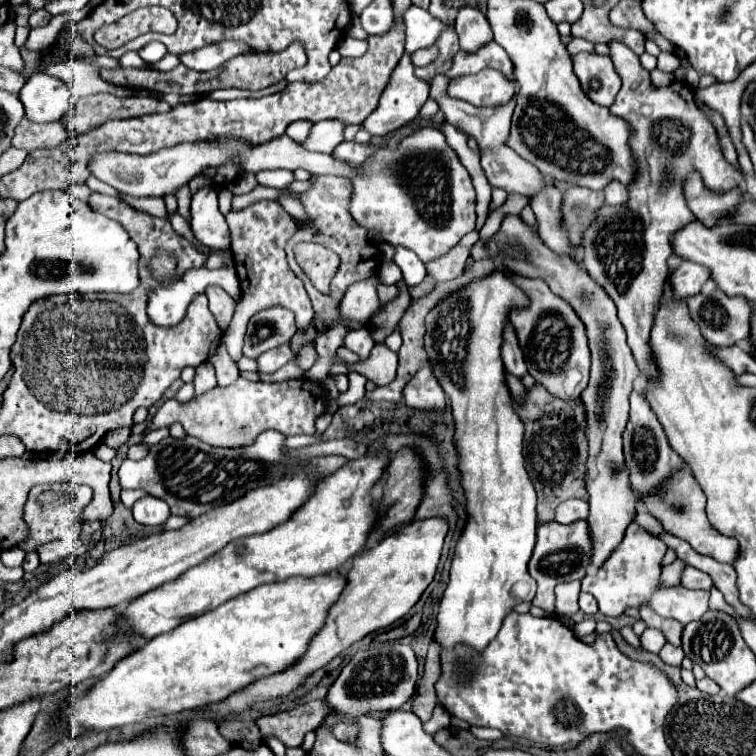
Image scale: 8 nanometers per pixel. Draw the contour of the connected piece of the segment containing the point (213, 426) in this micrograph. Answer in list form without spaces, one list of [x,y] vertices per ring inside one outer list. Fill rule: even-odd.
[[[237,378],[231,386],[219,388],[195,396],[189,402],[179,402],[175,398],[165,400],[165,404],[155,414],[151,426],[143,432],[149,434],[157,428],[169,428],[175,422],[183,424],[189,436],[201,438],[211,446],[247,446],[263,430],[279,430],[287,436],[297,434],[315,434],[315,420],[327,412],[329,392],[321,382],[311,382],[305,378],[295,378],[287,382],[249,382]]]

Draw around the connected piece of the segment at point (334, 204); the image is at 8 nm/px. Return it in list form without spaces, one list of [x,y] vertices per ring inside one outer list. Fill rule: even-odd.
[[[313,176],[313,186],[301,196],[301,202],[307,210],[307,214],[313,218],[315,226],[313,228],[307,228],[307,226],[299,226],[299,230],[295,232],[295,236],[289,240],[287,244],[287,260],[289,260],[289,266],[291,270],[305,282],[305,288],[311,296],[311,302],[313,302],[313,308],[315,308],[315,314],[319,314],[323,318],[323,322],[327,326],[331,326],[339,314],[337,314],[337,306],[339,306],[339,300],[345,292],[345,288],[357,280],[363,280],[363,278],[369,278],[377,266],[379,266],[379,250],[373,248],[369,250],[369,240],[367,240],[367,230],[357,226],[355,220],[351,218],[349,214],[349,198],[351,198],[351,182],[347,178],[339,178],[339,176]],[[301,242],[315,242],[315,244],[323,244],[331,250],[337,252],[337,256],[341,256],[341,270],[333,276],[331,280],[331,294],[325,296],[321,294],[313,284],[311,280],[307,278],[307,274],[301,270],[301,266],[295,262],[295,254],[293,254],[293,246],[295,244],[301,244]]]

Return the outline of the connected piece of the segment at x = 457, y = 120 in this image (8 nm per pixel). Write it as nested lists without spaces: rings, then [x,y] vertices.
[[[437,74],[431,82],[431,98],[435,98],[439,102],[439,108],[445,112],[449,124],[457,126],[457,130],[461,130],[469,138],[477,140],[479,154],[481,154],[481,168],[485,170],[485,176],[489,178],[491,186],[499,186],[507,192],[517,192],[517,194],[523,194],[523,196],[535,196],[547,184],[551,184],[551,180],[547,176],[539,174],[539,170],[535,170],[535,166],[531,166],[529,162],[519,158],[519,154],[515,154],[515,150],[511,150],[507,146],[507,134],[509,134],[511,114],[513,114],[513,108],[515,108],[515,98],[505,106],[475,108],[469,102],[449,98],[447,92],[445,92],[447,84],[449,84],[447,78],[443,74]]]

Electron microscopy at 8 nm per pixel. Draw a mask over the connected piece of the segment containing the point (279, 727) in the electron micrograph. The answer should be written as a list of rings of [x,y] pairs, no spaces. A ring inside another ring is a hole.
[[[321,700],[301,704],[289,712],[263,716],[257,720],[263,738],[277,736],[285,746],[301,746],[303,736],[321,726],[321,718],[327,718],[327,706]]]

